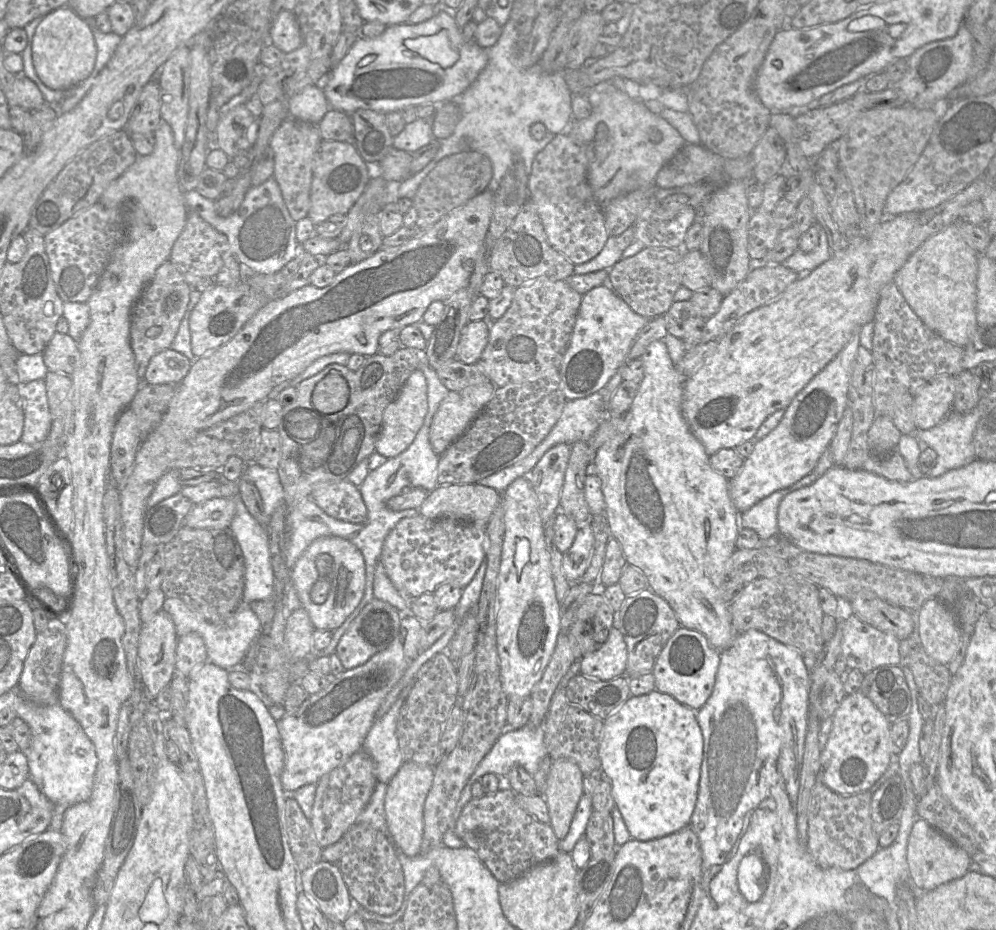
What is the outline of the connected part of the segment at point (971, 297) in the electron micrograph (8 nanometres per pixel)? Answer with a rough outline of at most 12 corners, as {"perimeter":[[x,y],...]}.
{"perimeter":[[952,223],[893,282],[929,330],[965,347],[977,252]]}

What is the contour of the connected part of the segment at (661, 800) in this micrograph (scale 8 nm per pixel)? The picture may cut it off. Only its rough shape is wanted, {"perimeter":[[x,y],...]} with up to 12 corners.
{"perimeter":[[657,690],[603,720],[601,770],[632,839],[689,826],[703,735]]}

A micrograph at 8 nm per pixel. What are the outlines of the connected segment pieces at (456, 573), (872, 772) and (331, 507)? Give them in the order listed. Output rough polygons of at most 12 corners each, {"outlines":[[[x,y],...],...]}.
{"outlines":[[[404,518],[381,561],[409,599],[463,589],[486,558],[485,526]],[[861,691],[844,697],[819,781],[869,791],[894,758],[891,724]],[[349,480],[318,483],[310,497],[333,518],[368,520]]]}

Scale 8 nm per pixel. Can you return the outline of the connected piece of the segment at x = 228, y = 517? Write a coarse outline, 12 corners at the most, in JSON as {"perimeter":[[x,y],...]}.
{"perimeter":[[219,497],[193,506],[185,525],[230,527],[236,501]]}

